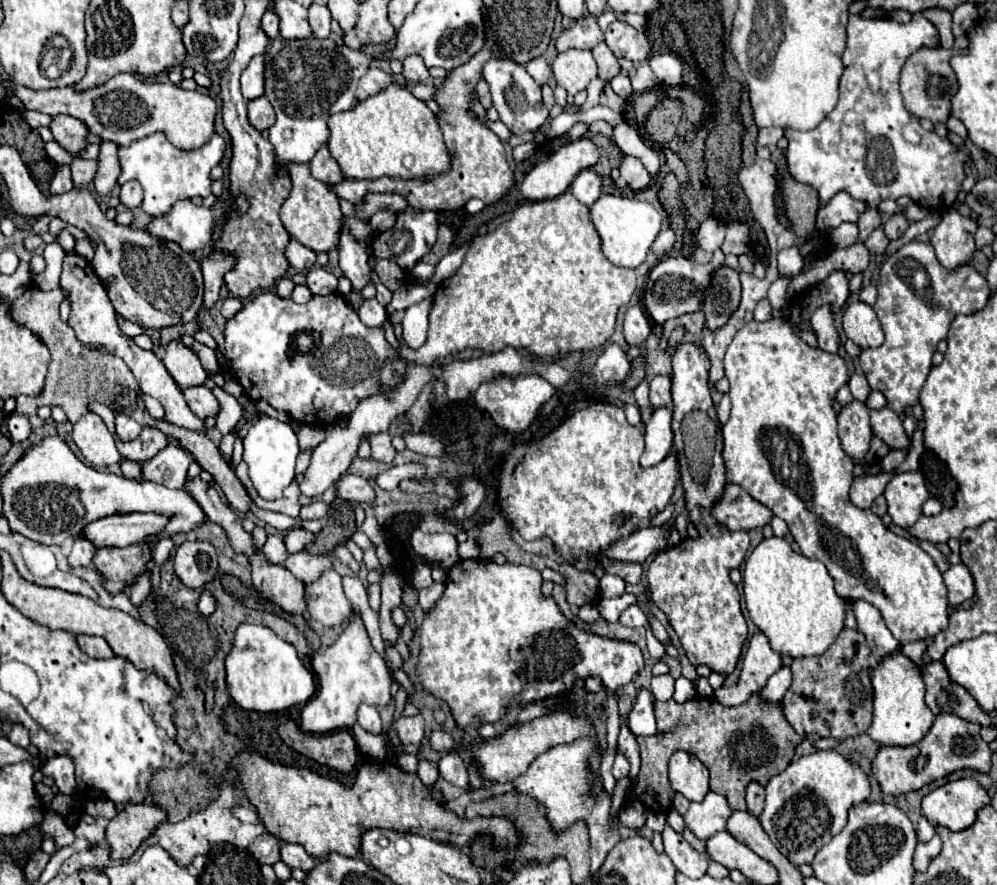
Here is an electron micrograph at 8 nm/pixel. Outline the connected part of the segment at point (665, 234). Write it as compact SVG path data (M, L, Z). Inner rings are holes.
M669 227L669 229L661 229L659 231L659 237L655 239L655 245L653 245L653 253L657 253L657 255L665 255L667 251L671 251L673 249L673 243L675 243L675 233L673 233L673 229Z

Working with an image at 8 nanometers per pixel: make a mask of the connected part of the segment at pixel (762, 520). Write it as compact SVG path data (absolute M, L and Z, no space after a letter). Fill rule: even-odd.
M729 483L725 487L723 497L713 507L713 515L721 525L725 525L731 531L735 529L749 531L767 525L773 517L773 511L761 505L759 501L755 501L743 489L739 489L739 485Z

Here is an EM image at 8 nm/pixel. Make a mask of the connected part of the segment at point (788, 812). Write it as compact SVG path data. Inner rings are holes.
M815 751L793 761L765 787L767 801L759 817L773 845L793 863L811 863L815 853L829 843L845 825L845 813L871 795L869 775L837 751Z

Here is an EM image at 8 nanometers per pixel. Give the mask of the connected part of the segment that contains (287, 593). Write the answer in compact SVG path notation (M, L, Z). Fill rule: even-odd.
M253 553L253 583L255 589L265 597L277 603L287 613L305 613L303 609L303 581L299 581L291 571L281 565L263 563L261 553Z

